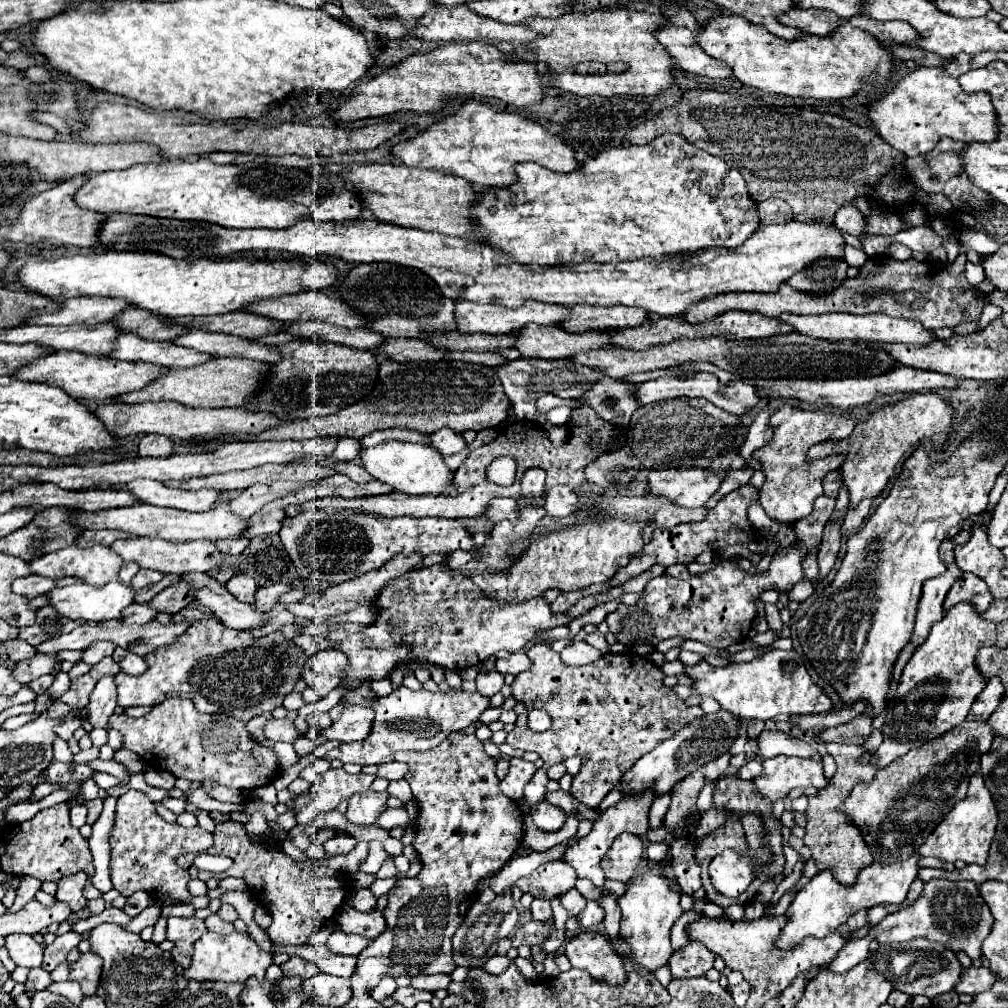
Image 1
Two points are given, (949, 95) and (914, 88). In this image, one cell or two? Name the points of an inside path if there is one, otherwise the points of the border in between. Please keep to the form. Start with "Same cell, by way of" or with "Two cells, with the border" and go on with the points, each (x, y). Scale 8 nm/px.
Same cell, by way of (932, 93)

